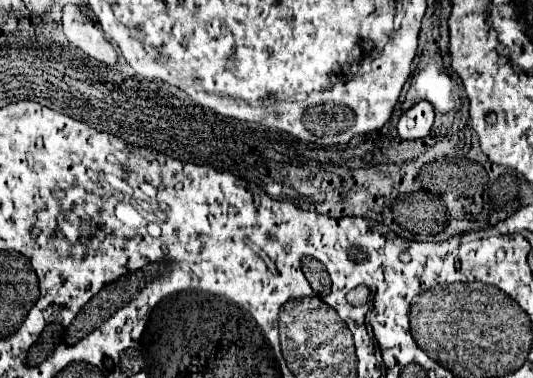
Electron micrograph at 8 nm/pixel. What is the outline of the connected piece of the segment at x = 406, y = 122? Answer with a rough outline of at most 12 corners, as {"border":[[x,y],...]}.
{"border":[[427,100],[401,114],[397,130],[403,140],[425,138],[433,126]]}

